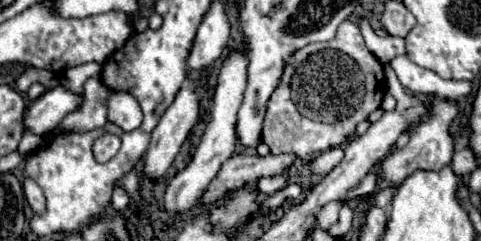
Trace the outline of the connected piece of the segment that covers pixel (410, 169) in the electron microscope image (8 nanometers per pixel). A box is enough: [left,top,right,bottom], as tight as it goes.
[370,101,458,187]

